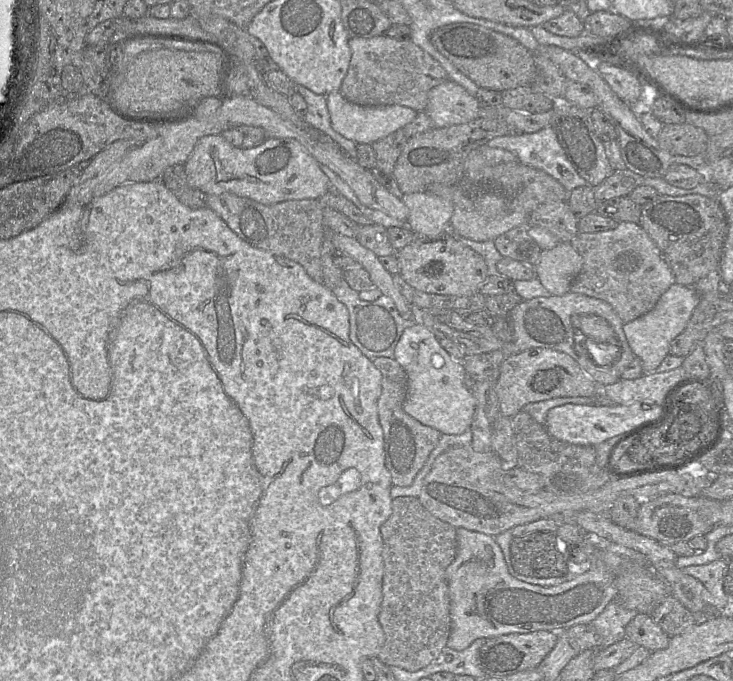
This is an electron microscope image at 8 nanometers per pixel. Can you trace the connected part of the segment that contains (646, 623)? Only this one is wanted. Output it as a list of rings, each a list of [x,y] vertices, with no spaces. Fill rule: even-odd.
[[[638,613],[626,626],[626,638],[650,652],[667,648],[670,638],[651,615]]]

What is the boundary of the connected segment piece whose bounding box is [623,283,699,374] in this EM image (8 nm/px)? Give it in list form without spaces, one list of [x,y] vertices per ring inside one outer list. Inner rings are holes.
[[[674,283],[652,310],[623,325],[628,345],[635,357],[641,361],[644,374],[656,372],[663,359],[669,355],[671,342],[685,330],[698,304],[699,295],[694,287]]]

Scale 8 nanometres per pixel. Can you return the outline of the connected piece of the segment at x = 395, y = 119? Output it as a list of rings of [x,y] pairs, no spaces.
[[[339,91],[326,95],[327,108],[330,114],[331,127],[344,138],[358,144],[374,142],[396,132],[412,122],[417,112],[399,105],[364,107],[347,101]]]

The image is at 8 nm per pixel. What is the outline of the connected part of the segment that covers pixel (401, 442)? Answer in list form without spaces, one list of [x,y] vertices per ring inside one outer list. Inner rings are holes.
[[[378,357],[372,361],[382,375],[381,394],[377,407],[384,436],[385,466],[390,472],[393,486],[407,487],[412,484],[425,465],[442,434],[420,423],[404,411],[403,404],[407,394],[408,380],[403,367],[394,358]]]

